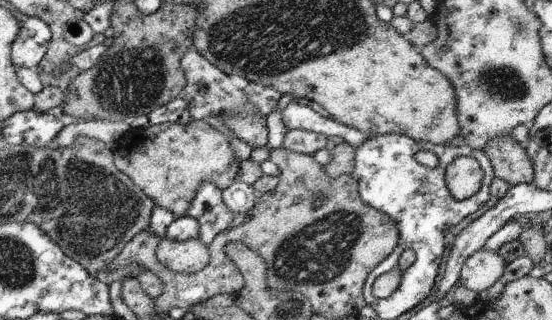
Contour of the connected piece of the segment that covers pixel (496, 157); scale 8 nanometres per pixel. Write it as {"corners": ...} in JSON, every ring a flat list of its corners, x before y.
{"corners":[[513,137,493,139,482,150,491,162,494,175,507,181,509,185,530,184,533,181,532,162]]}

